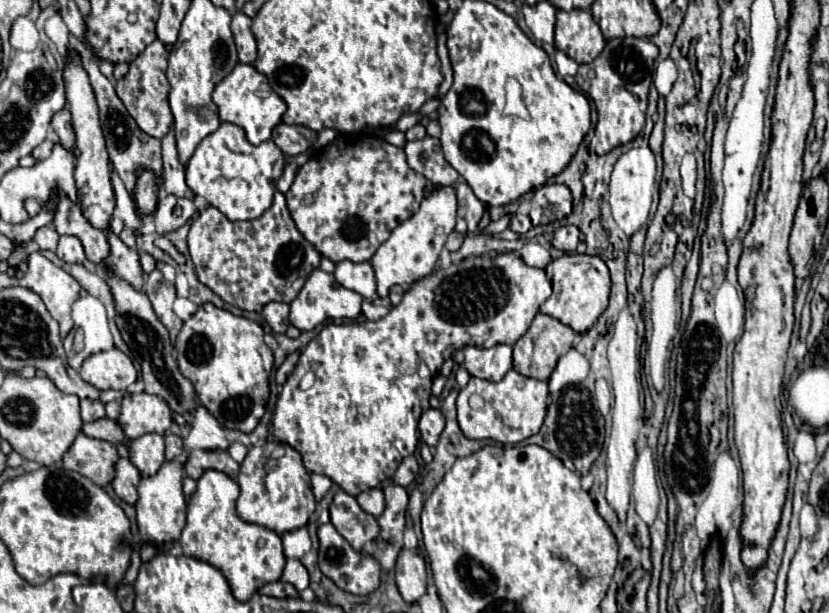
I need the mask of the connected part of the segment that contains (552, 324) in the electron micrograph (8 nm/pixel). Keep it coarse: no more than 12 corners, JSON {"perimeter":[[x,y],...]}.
{"perimeter":[[539,312],[513,346],[519,374],[549,380],[575,332]]}

